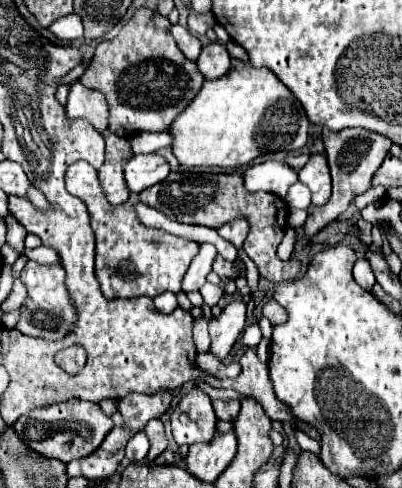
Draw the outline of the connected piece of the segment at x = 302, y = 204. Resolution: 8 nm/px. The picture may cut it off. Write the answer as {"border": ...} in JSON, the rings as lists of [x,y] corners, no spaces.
{"border":[[[294,183],[288,189],[288,203],[290,207],[298,207],[298,209],[306,209],[310,205],[310,191],[304,183]]]}

